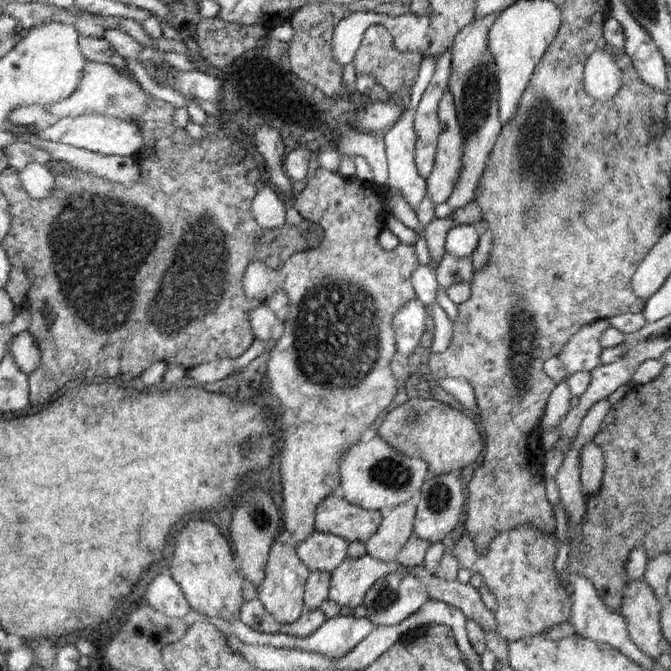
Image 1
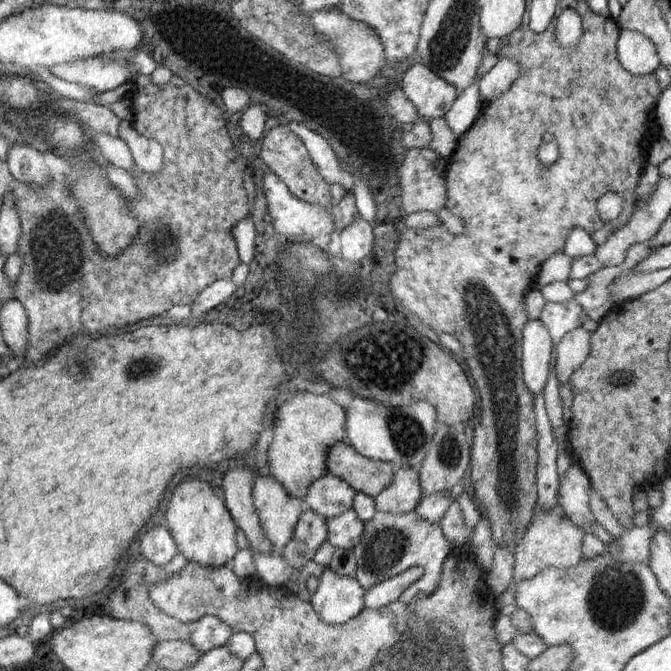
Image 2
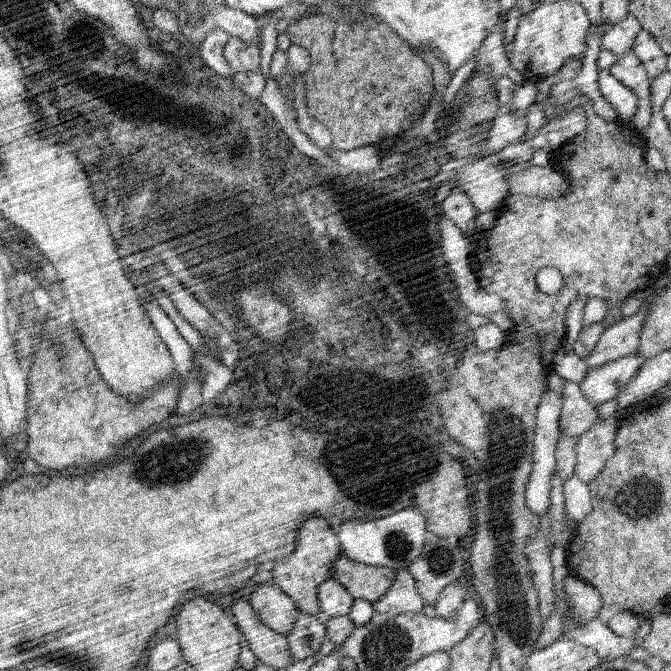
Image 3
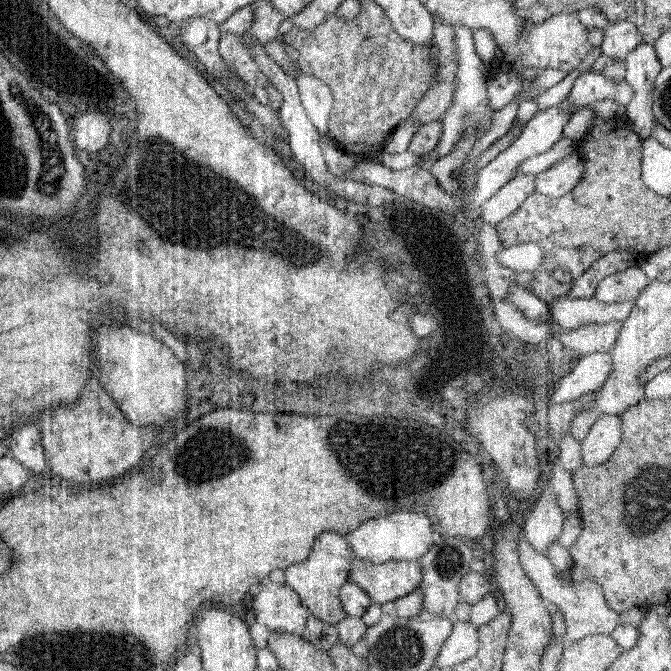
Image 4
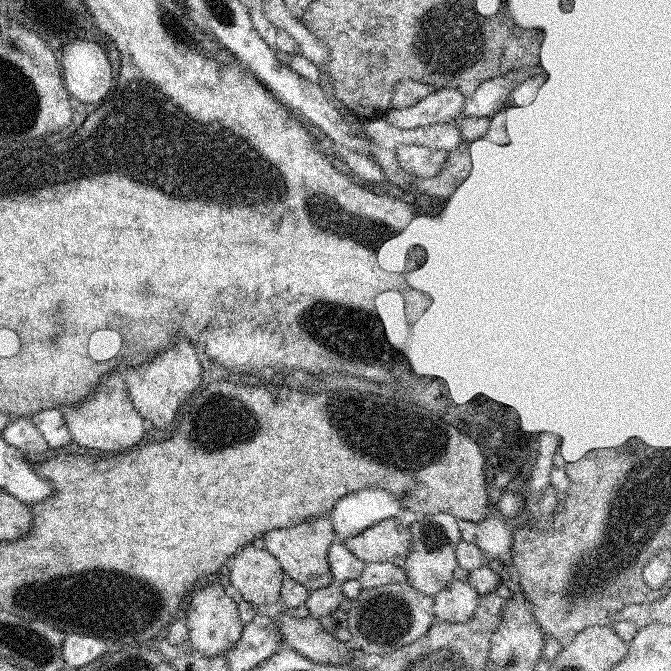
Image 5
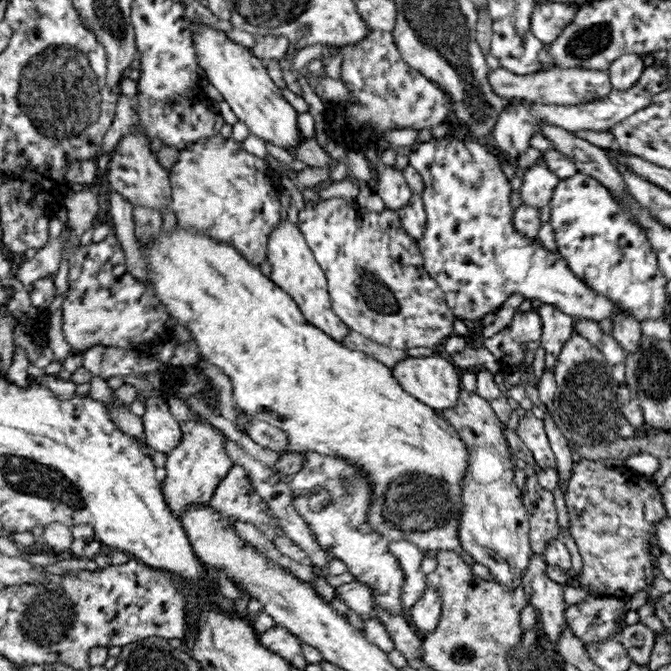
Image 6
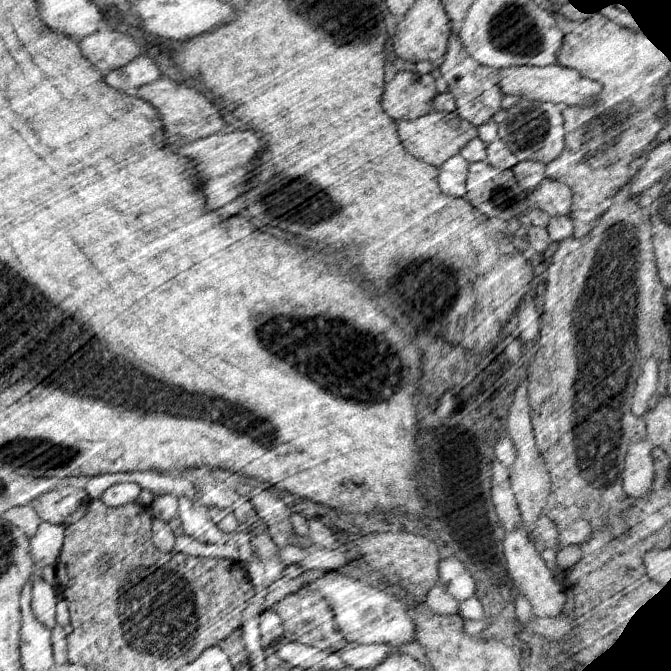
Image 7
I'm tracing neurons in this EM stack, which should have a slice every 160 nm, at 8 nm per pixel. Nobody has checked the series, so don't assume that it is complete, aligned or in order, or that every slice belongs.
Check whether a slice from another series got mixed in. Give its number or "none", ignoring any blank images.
6

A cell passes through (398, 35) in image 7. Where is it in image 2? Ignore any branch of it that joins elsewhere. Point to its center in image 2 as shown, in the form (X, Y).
(202, 528)

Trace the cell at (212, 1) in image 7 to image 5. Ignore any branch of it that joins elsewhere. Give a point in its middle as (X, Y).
(2, 466)

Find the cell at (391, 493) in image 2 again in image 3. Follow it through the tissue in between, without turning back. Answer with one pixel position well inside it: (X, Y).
(404, 597)

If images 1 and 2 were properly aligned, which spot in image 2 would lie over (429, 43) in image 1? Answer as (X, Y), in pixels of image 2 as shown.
(398, 8)

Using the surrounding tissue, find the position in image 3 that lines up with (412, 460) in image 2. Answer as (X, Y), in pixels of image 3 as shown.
(398, 557)

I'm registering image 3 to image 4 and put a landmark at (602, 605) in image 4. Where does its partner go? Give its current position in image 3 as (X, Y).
(596, 617)

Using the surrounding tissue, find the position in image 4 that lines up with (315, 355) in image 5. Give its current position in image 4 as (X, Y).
(334, 385)

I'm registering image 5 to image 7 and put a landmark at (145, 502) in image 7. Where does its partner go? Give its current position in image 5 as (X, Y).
(359, 108)

